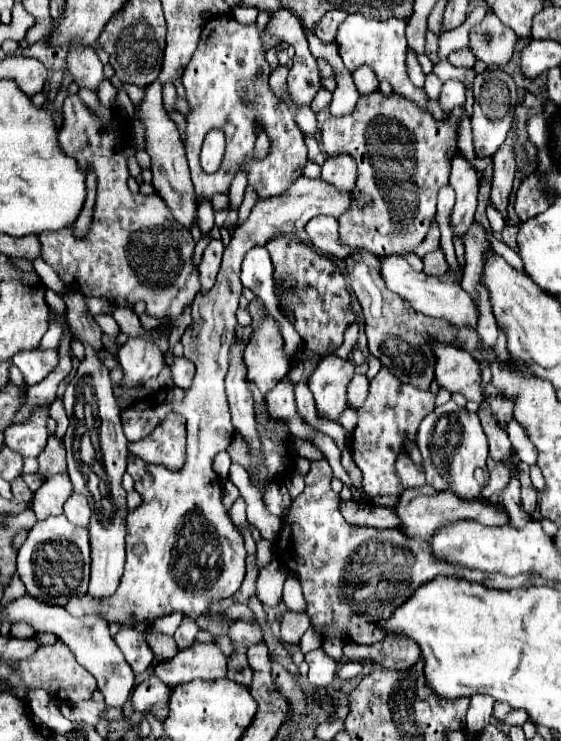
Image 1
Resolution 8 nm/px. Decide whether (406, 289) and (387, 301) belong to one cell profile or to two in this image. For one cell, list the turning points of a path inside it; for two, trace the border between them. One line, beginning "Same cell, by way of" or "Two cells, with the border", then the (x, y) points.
Two cells, with the border (379, 260), (379, 273), (388, 290), (398, 294), (403, 301), (408, 302), (418, 314), (444, 319), (454, 326)

